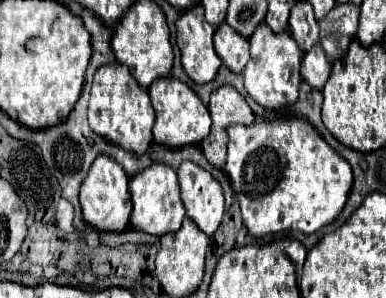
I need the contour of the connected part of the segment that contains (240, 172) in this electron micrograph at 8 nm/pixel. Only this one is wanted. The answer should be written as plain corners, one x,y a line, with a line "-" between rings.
302,118
256,120
250,126
232,124
228,132
226,174
252,236
282,230
312,234
330,224
346,204
352,188
352,168

